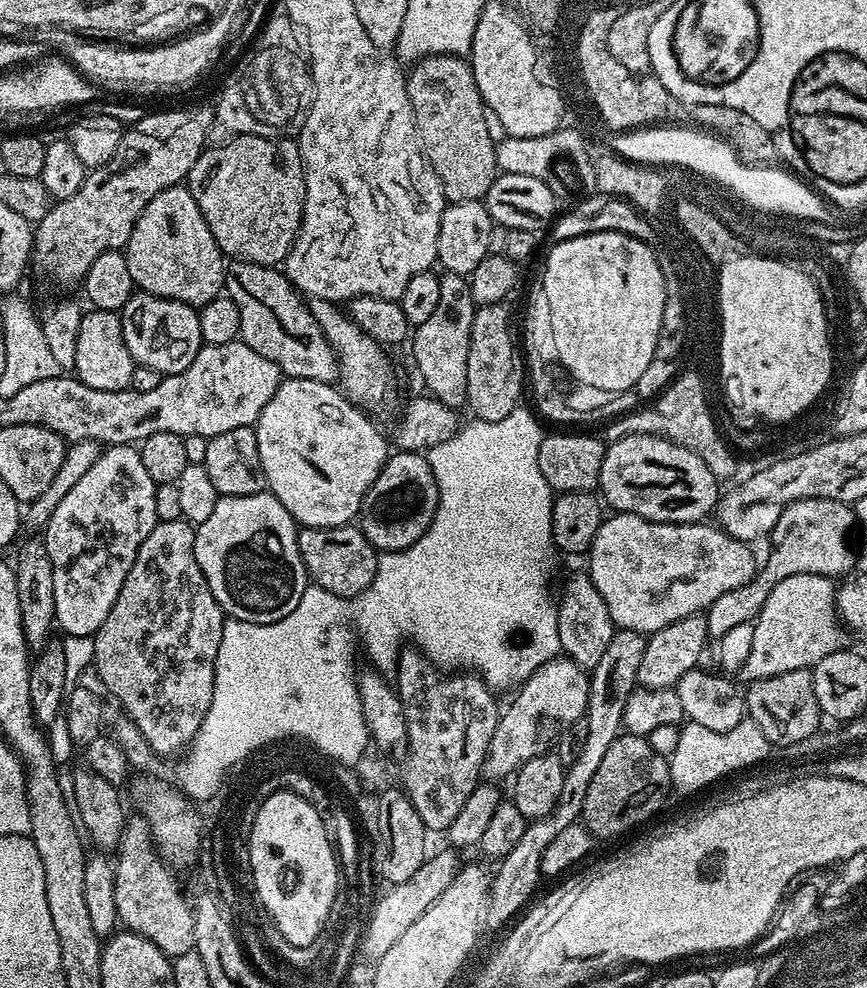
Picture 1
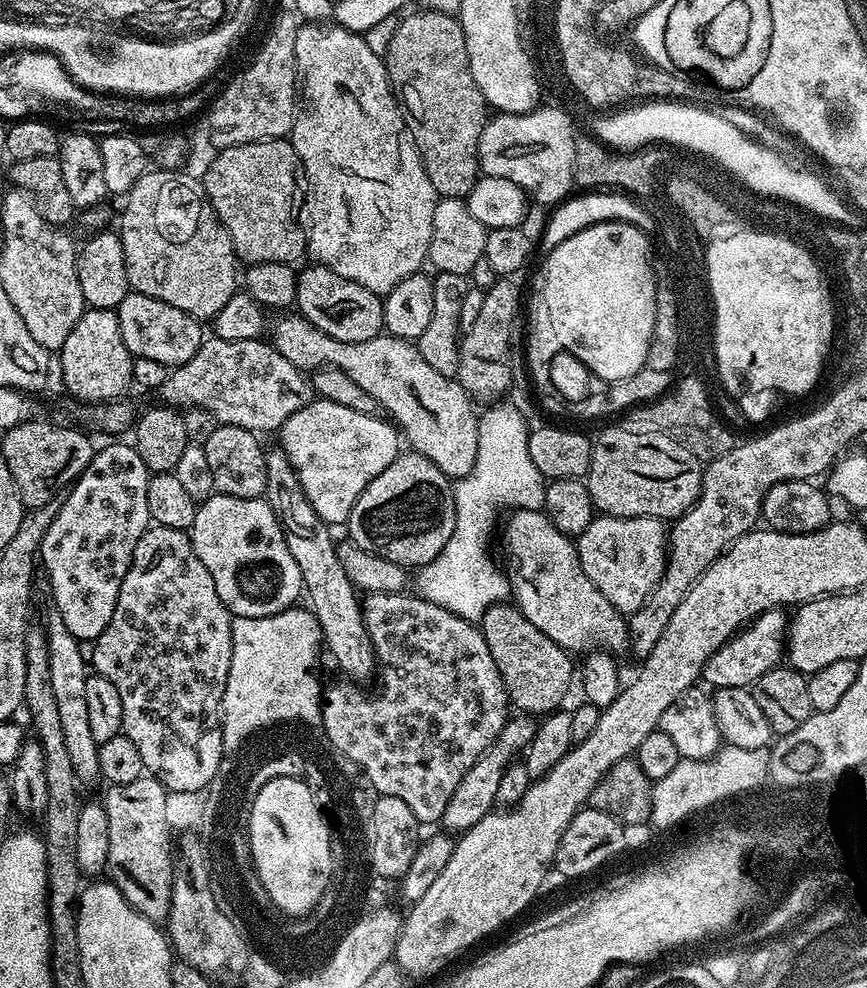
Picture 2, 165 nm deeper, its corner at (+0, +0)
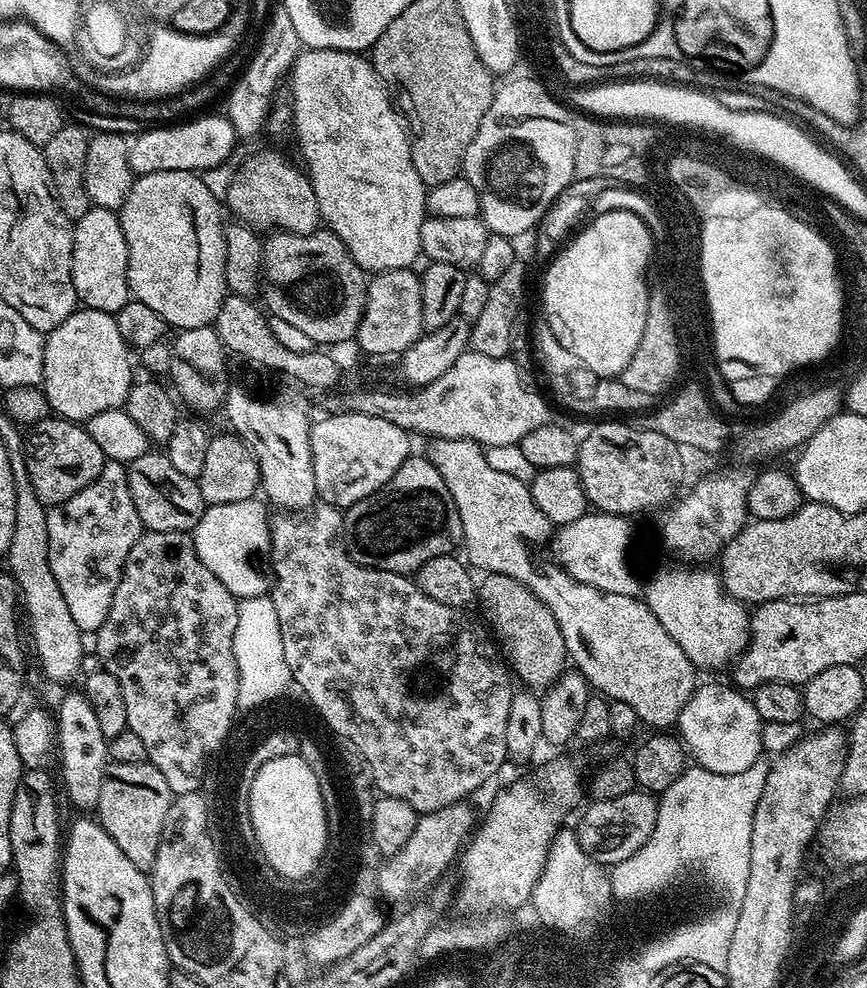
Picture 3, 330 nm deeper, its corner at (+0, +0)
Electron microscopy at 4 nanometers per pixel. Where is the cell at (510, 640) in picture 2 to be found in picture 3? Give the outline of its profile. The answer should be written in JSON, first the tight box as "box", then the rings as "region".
{"box":[477,573,568,692],"region":[[[487,573],[482,579],[477,585],[478,604],[484,608],[507,665],[527,689],[542,692],[551,688],[567,669],[568,659],[561,628],[549,608],[514,578]]]}

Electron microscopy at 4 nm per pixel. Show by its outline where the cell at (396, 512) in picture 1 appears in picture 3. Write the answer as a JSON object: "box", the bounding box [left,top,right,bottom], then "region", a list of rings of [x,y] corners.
{"box":[344,455,462,573],"region":[[[413,455],[373,494],[344,512],[344,534],[353,558],[368,568],[415,573],[430,558],[451,556],[461,547],[462,518],[442,474],[431,459]]]}

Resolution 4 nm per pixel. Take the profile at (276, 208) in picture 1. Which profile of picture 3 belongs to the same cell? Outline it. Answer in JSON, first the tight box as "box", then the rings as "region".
{"box":[226,152,322,236],"region":[[[260,152],[257,156],[252,156],[236,173],[232,176],[232,181],[228,184],[228,204],[226,200],[226,208],[233,212],[235,219],[237,221],[243,222],[246,225],[251,226],[256,230],[263,230],[262,228],[268,228],[267,230],[279,230],[281,232],[293,232],[301,236],[302,234],[310,234],[311,232],[317,231],[321,227],[322,221],[320,219],[320,207],[318,206],[318,198],[314,194],[314,186],[312,181],[307,173],[307,171],[295,168],[286,157],[283,156],[280,152]]]}

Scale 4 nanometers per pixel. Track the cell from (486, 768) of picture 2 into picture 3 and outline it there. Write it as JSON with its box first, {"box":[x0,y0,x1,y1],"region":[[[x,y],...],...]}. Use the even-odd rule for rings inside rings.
{"box":[374,802,477,901],"region":[[[461,802],[446,806],[442,810],[423,813],[417,819],[414,834],[410,834],[406,846],[402,846],[402,850],[387,857],[379,865],[374,876],[374,884],[379,895],[388,893],[388,896],[392,896],[393,899],[400,899],[404,896],[411,901],[413,898],[419,897],[416,896],[419,892],[427,893],[433,887],[431,884],[455,862],[456,855],[458,855],[458,860],[466,841],[473,835],[477,820],[470,805],[471,803]],[[472,823],[474,823],[473,828]],[[464,839],[466,839],[465,844]],[[460,847],[462,847],[461,852]]]}

